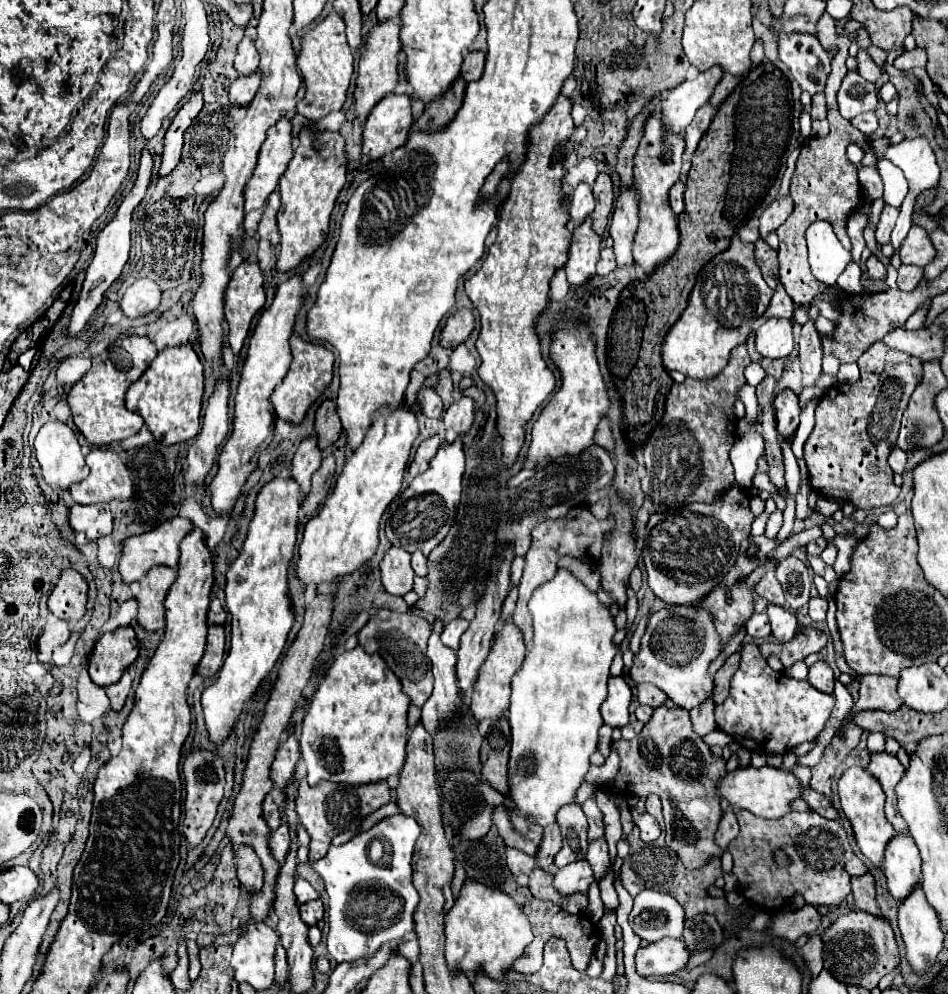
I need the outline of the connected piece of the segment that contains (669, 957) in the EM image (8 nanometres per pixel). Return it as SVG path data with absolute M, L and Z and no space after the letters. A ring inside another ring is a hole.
M667 939L667 947L659 945L659 949L655 949L655 961L649 961L647 951L653 951L653 947L639 949L637 957L635 957L635 961L637 961L637 973L641 977L671 975L671 973L683 969L687 965L687 961L689 961L687 947L685 947L685 943L681 939L675 939L675 941ZM647 963L653 963L653 965L647 965Z

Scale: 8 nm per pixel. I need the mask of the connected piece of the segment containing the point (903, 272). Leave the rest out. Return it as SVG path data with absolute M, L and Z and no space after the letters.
M901 265L899 277L897 277L897 287L899 287L901 291L905 291L905 293L911 293L911 291L919 285L921 277L923 277L923 269Z

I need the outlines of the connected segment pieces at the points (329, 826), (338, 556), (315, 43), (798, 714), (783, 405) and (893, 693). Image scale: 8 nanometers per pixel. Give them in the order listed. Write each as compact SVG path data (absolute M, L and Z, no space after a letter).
M307 779L297 781L297 815L301 825L307 829L311 835L309 843L309 861L319 861L319 857L325 857L331 839L339 831L357 831L361 827L361 819L377 811L381 805L389 803L389 785L387 781L377 781L377 783L367 783L367 785L339 785L339 783L329 783L329 781L319 781L315 787L307 783Z
M403 407L395 413L385 411L373 421L361 447L349 455L333 493L303 529L299 557L295 561L295 573L303 585L313 583L317 589L335 585L375 555L379 547L379 521L401 489L409 449L417 433L415 415Z
M329 13L323 21L319 21L311 31L303 35L301 55L297 57L297 65L301 69L307 93L305 99L297 105L297 111L311 121L319 121L329 111L339 111L345 103L345 93L353 75L353 55L349 43L345 39L345 23L337 13Z
M755 645L741 647L741 667L732 677L730 693L721 711L715 711L719 729L729 733L741 747L763 753L785 753L803 741L815 741L825 729L835 707L835 697L817 691L809 681L789 679L775 673Z
M783 389L779 395L775 395L773 401L775 415L777 415L777 431L781 437L789 437L795 433L799 425L799 403L797 395L791 389Z
M863 675L859 679L859 699L855 701L853 709L847 713L847 717L841 721L843 729L851 723L851 717L859 711L895 711L903 705L903 701L897 695L897 679L885 677L885 675Z

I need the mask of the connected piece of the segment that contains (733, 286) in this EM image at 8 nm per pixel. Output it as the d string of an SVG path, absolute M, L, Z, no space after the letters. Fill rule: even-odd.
M733 237L731 247L715 255L699 271L687 309L669 329L661 349L665 369L679 371L685 377L699 381L717 377L717 373L727 367L731 349L747 343L753 323L767 311L771 295L773 289L769 289L769 285L763 281L761 271L753 259L753 245L743 245L739 237ZM703 293L707 293L707 305Z

